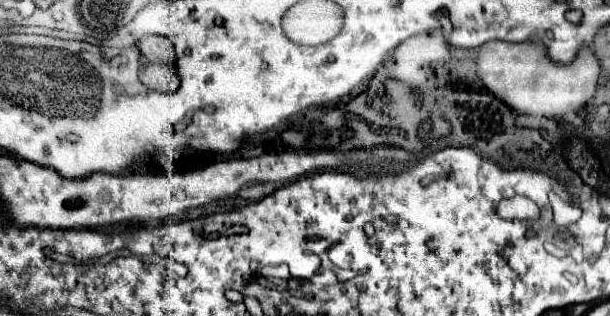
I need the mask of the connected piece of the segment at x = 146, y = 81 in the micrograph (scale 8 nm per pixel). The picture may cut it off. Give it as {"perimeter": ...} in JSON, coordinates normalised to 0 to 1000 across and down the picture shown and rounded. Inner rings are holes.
{"perimeter":[[[244,203],[228,222],[228,253],[238,278],[280,297],[293,278],[293,241],[274,203]]]}

